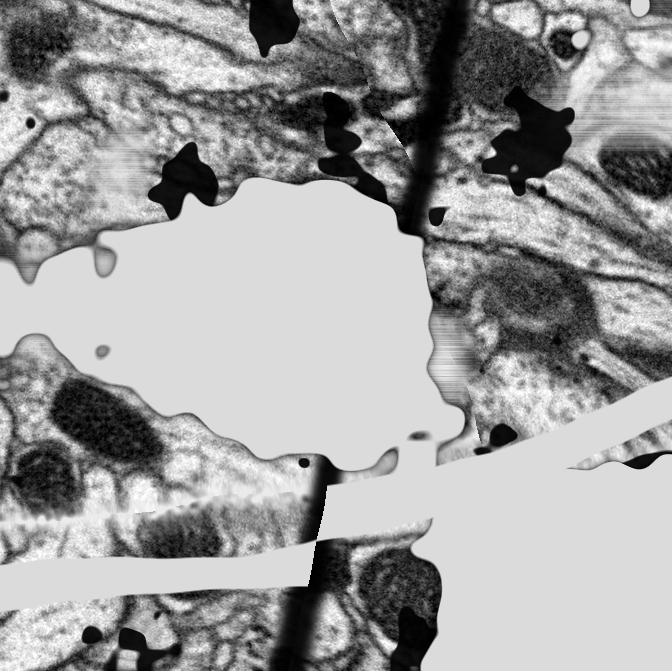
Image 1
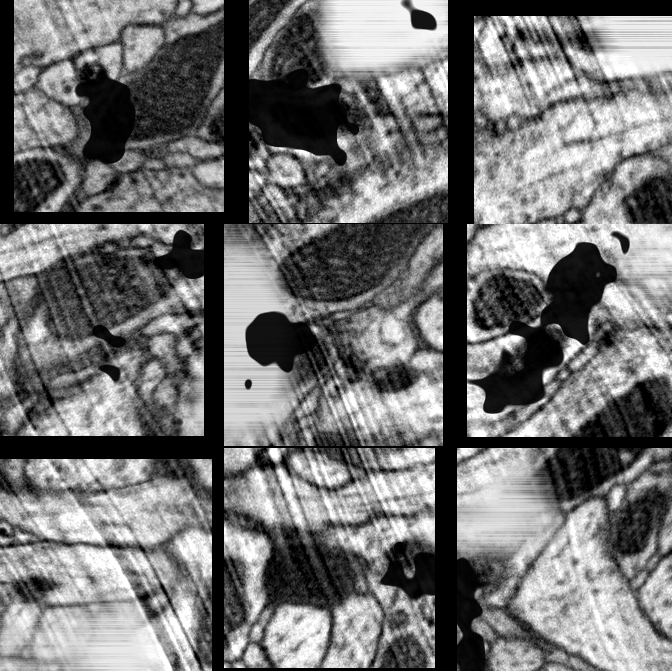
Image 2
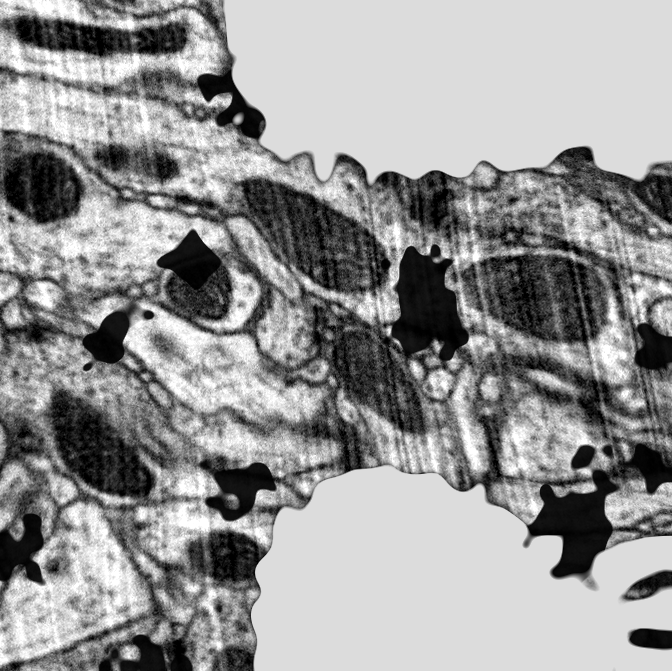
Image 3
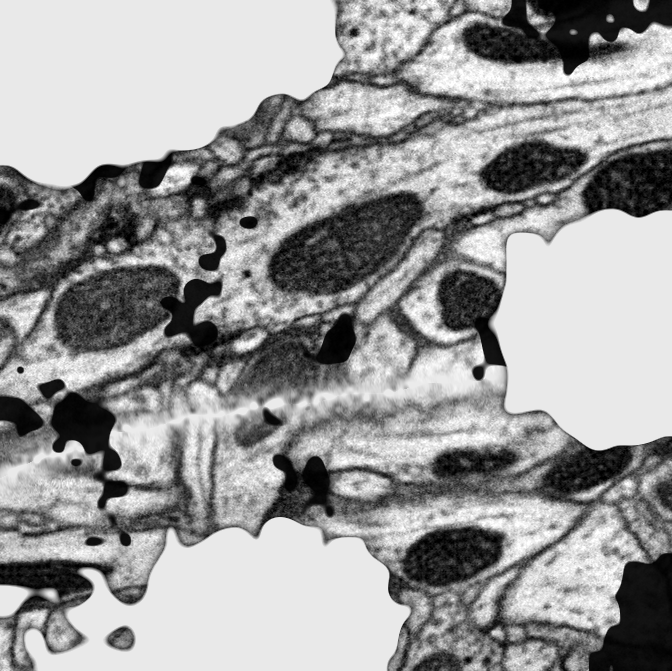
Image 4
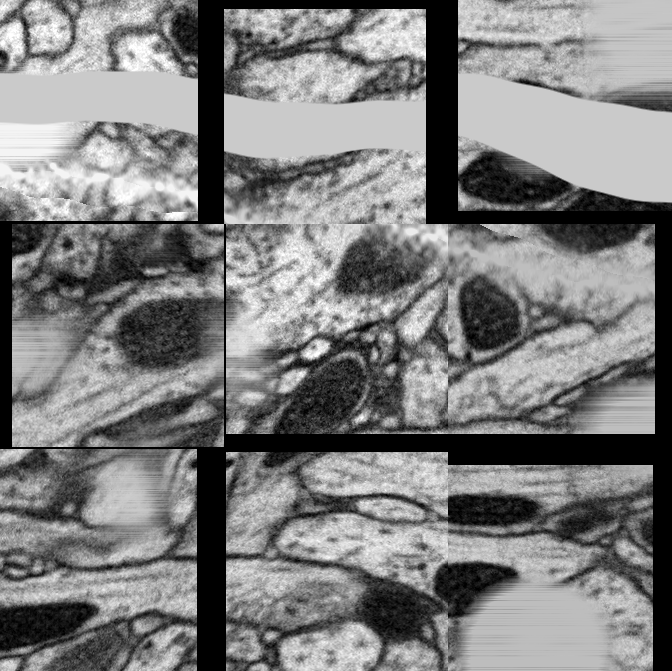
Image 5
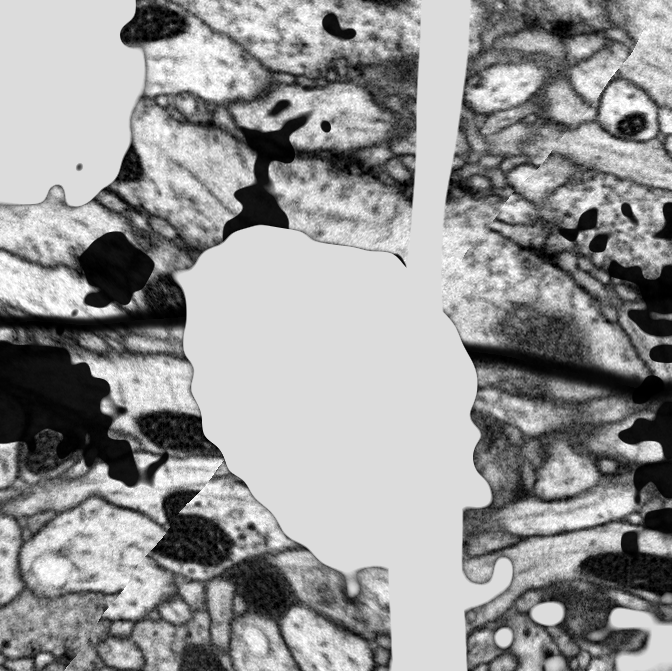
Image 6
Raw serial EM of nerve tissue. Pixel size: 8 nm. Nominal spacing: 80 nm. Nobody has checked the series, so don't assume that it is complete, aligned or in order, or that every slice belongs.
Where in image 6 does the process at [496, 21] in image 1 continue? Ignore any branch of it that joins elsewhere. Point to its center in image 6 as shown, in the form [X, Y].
[594, 79]

